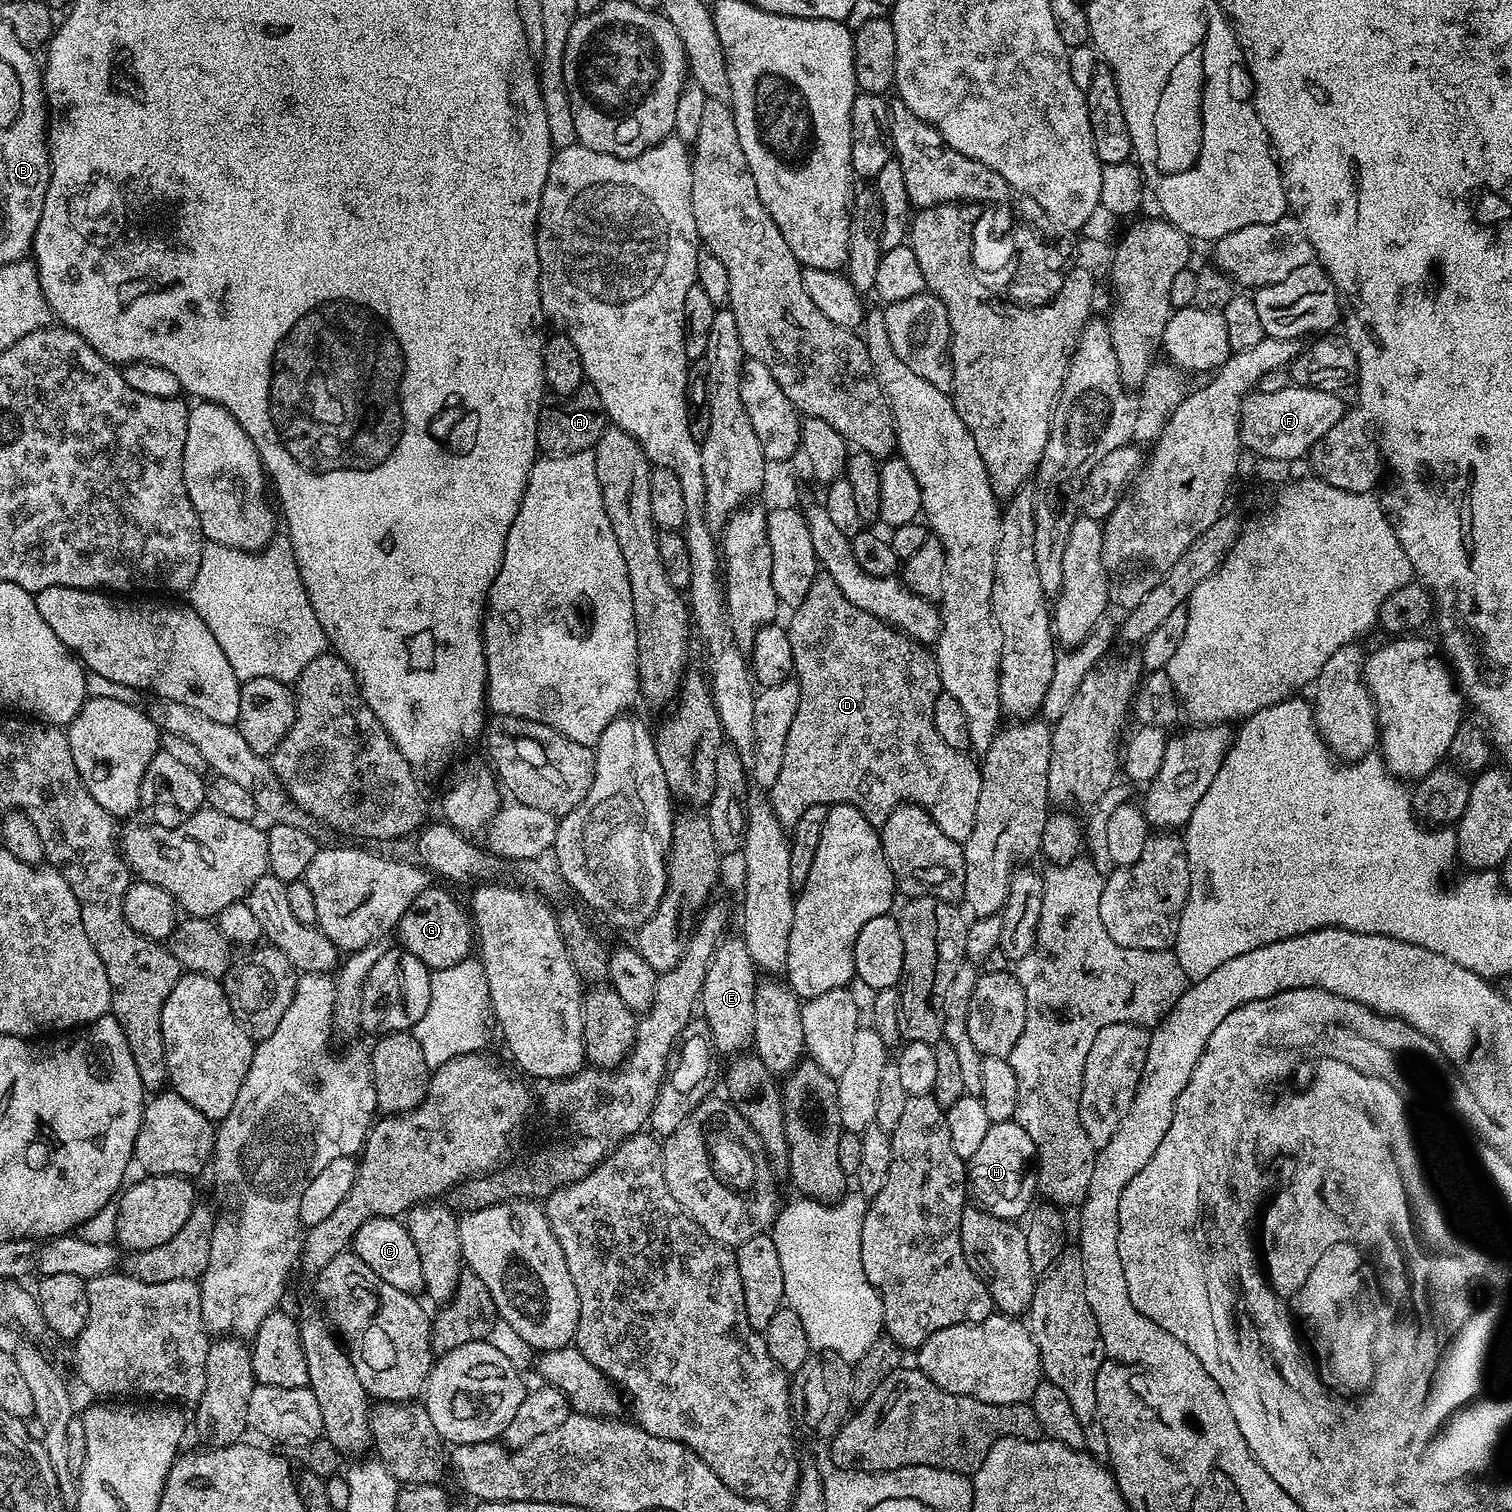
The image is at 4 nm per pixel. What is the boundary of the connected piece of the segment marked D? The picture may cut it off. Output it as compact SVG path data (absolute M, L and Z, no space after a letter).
M827 574L817 575L816 581L810 586L806 598L791 613L792 621L787 621L790 650L792 651L792 667L794 678L800 684L800 697L798 698L798 714L794 714L794 722L790 725L790 734L786 734L786 754L782 754L782 770L778 770L778 779L770 789L770 803L778 822L785 830L791 830L802 818L805 810L815 804L853 804L870 823L877 826L886 822L886 818L900 804L914 803L920 805L938 822L938 830L946 834L946 838L954 838L961 842L970 838L974 818L978 814L978 794L980 793L980 769L977 761L968 752L955 752L938 734L934 726L934 702L940 697L940 671L936 665L935 655L923 643L913 642L897 631L891 624L884 623L876 616L859 609L835 584L834 578Z

